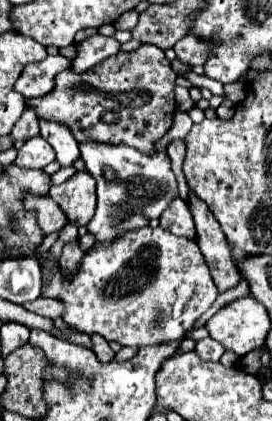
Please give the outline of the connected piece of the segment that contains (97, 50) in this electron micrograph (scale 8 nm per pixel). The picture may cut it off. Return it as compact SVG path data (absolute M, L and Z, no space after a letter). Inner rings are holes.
M96 34L96 36L90 36L84 42L80 42L76 48L78 48L78 54L72 60L74 70L90 70L104 58L118 54L120 42L116 38L106 38L102 34Z

